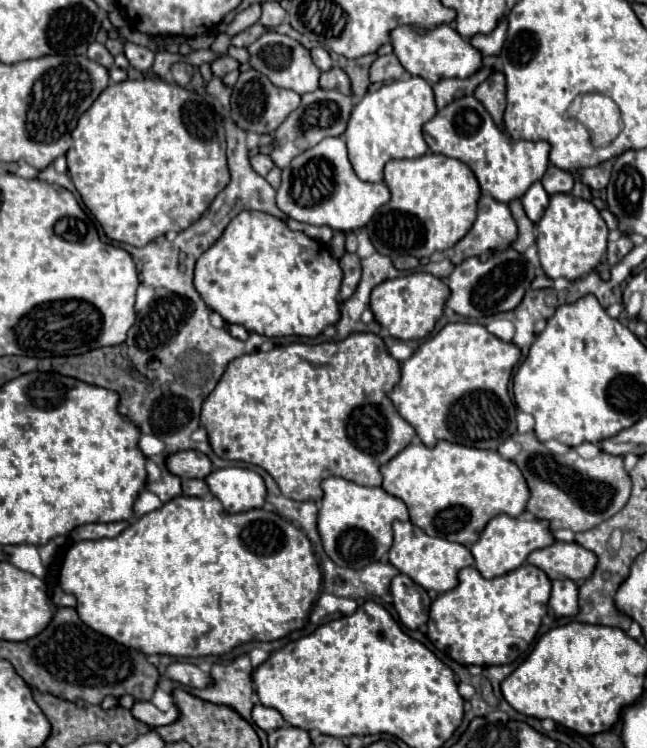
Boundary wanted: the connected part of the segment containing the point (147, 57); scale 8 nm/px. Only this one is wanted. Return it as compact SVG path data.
M123 40L125 44L125 56L129 60L129 64L141 72L149 70L153 66L153 60L155 60L155 54L149 50L149 48L143 48L143 46L137 46L129 40Z

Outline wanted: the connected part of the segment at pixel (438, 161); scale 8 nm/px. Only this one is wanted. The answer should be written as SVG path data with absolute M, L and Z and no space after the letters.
M423 154L415 160L389 160L385 164L385 184L391 190L391 200L373 214L365 230L369 232L369 240L379 254L397 258L403 254L423 258L431 256L437 250L449 250L465 236L465 232L475 222L477 200L479 200L479 184L467 164L455 158Z

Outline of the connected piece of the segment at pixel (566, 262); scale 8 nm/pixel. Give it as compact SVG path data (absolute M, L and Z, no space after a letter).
M553 194L549 208L537 224L537 252L541 268L549 278L577 280L589 274L607 252L607 224L599 210L573 194Z

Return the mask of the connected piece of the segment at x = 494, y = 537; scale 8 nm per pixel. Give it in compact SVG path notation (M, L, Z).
M507 514L495 516L481 532L479 540L471 544L471 554L475 558L475 568L481 572L483 578L495 578L503 576L515 568L519 568L529 552L545 548L553 544L553 536L549 534L549 524L543 520L521 520L521 518L511 518Z

